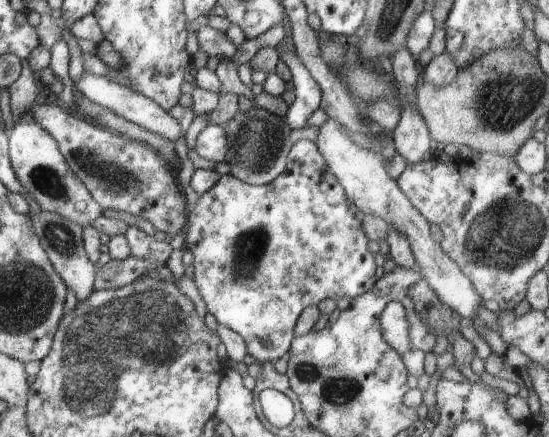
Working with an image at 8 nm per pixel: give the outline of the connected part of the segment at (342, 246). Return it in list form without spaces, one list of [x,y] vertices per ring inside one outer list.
[[[302,138],[292,144],[290,154],[286,160],[286,169],[269,184],[266,185],[250,185],[247,182],[240,181],[238,177],[229,173],[223,175],[220,181],[209,191],[199,196],[197,206],[189,216],[187,223],[187,232],[184,236],[184,248],[189,249],[194,256],[193,259],[193,280],[201,294],[201,298],[205,300],[207,312],[215,316],[215,320],[228,329],[239,333],[246,341],[247,354],[253,356],[257,362],[262,365],[265,363],[275,363],[287,350],[289,344],[293,344],[294,336],[297,334],[294,328],[295,322],[298,322],[303,311],[311,305],[318,305],[324,298],[337,300],[341,296],[349,296],[350,299],[358,298],[359,295],[371,291],[375,284],[375,258],[367,248],[367,237],[365,236],[365,227],[362,224],[364,213],[362,213],[357,205],[346,195],[342,183],[338,177],[334,175],[326,163],[326,157],[322,155],[321,149],[312,141]]]

